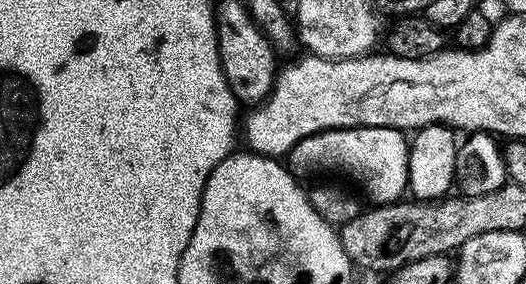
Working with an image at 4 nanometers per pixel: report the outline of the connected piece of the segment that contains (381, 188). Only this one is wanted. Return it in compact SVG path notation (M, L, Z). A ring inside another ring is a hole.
M348 126L338 130L320 130L317 134L301 138L299 144L289 149L287 166L297 176L302 176L308 170L334 170L350 178L358 186L356 189L370 198L370 203L388 206L406 193L409 184L409 142L402 131L390 126Z

